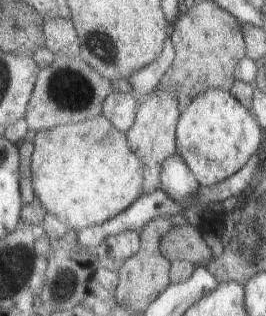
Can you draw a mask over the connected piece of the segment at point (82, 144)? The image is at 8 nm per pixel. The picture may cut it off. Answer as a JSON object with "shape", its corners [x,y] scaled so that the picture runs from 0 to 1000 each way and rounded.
{"shape":[[[376,364],[357,377],[308,383],[305,389],[233,396],[188,411],[154,411],[132,440],[132,459],[139,472],[124,503],[124,560],[135,623],[150,630],[162,652],[192,677],[226,687],[241,703],[252,703],[271,725],[286,725],[293,734],[308,734],[312,728],[372,709],[402,706],[447,687],[477,665],[489,665],[549,614],[556,554],[545,509],[534,497],[519,494],[496,468],[485,421],[455,415],[398,364]]]}

